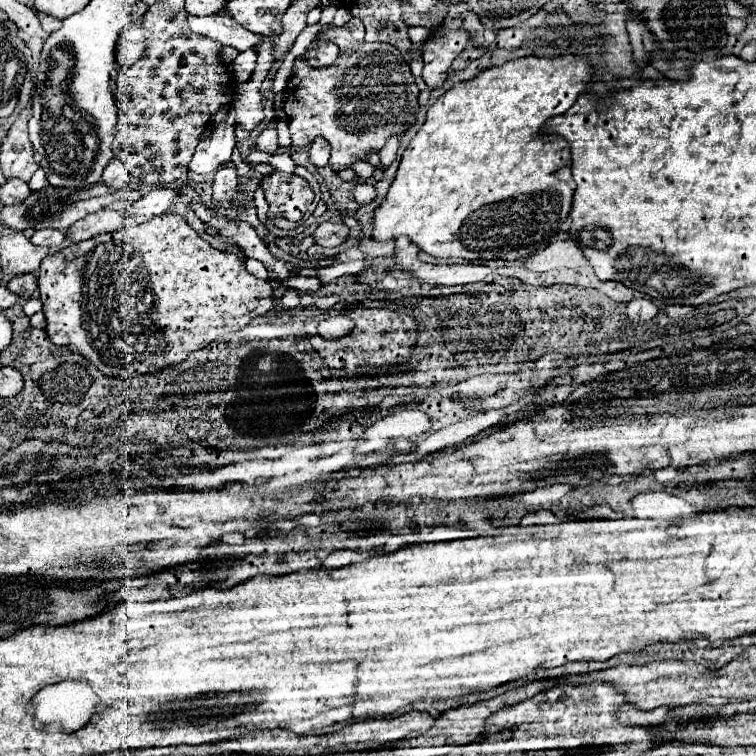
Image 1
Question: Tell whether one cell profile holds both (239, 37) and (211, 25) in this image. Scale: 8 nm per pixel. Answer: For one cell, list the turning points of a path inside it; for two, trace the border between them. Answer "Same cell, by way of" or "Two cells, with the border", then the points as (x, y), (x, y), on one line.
Same cell, by way of (225, 30)

